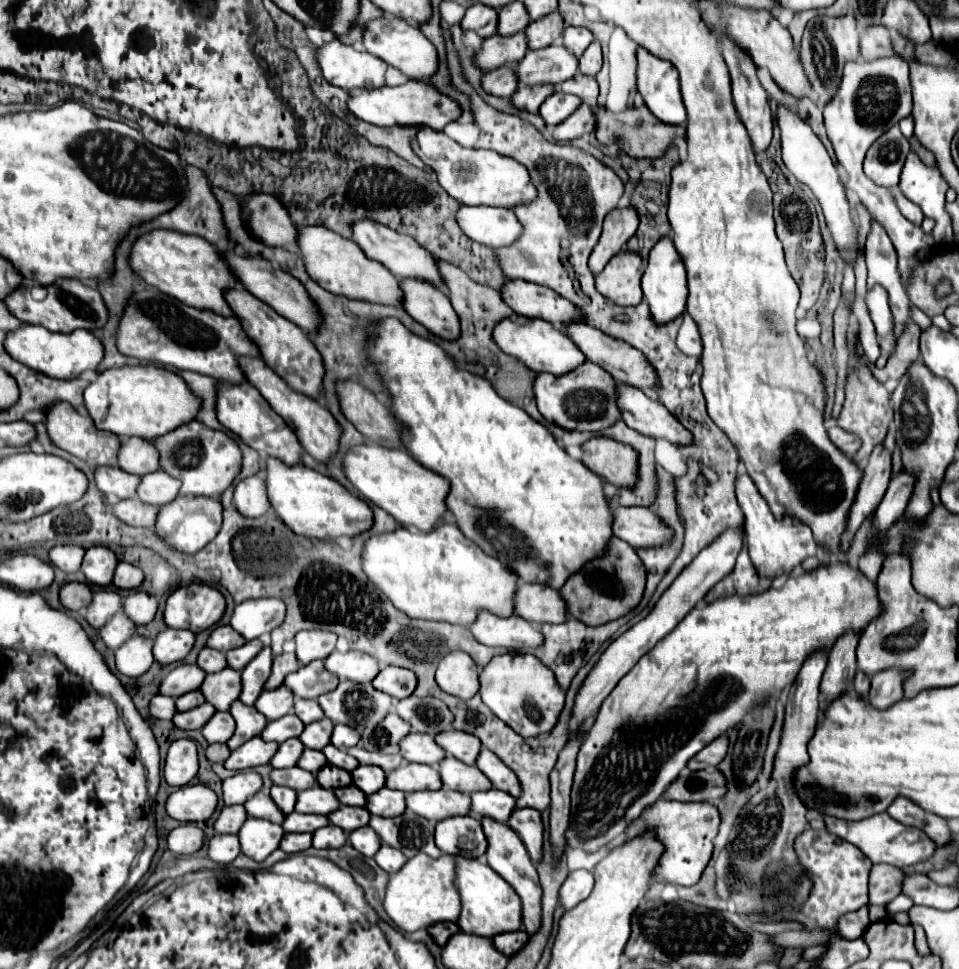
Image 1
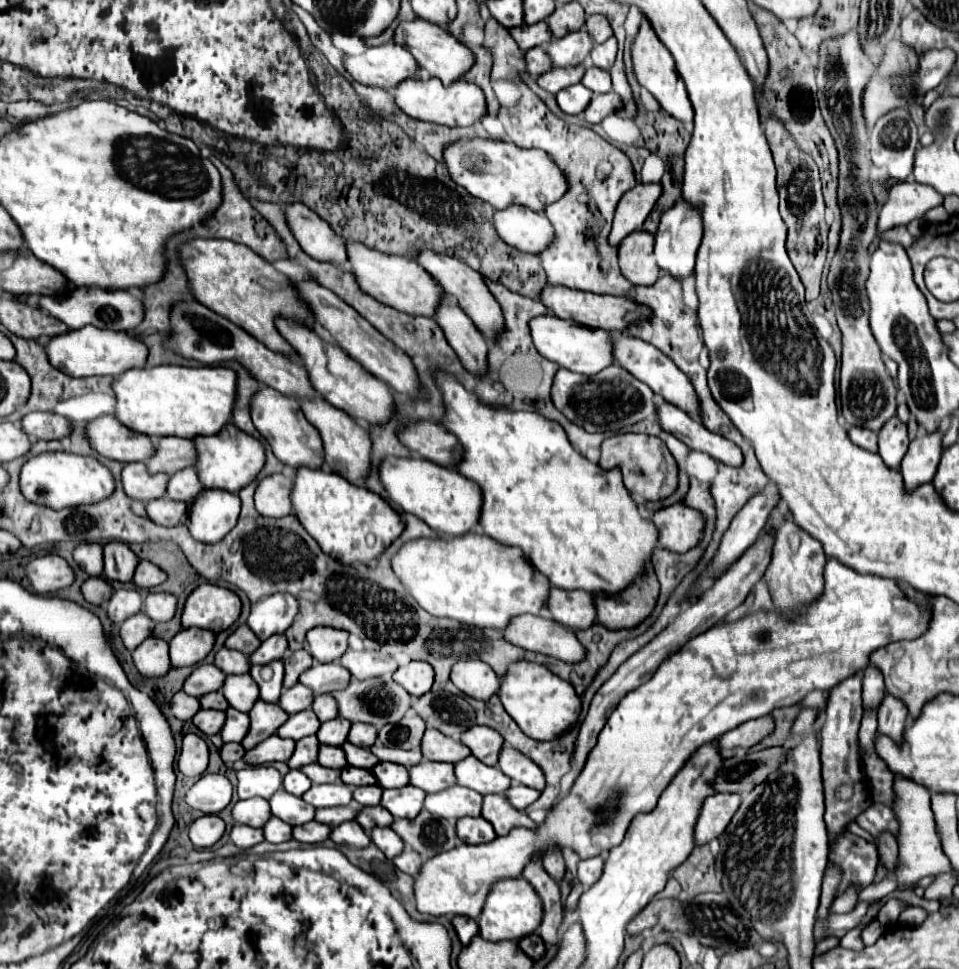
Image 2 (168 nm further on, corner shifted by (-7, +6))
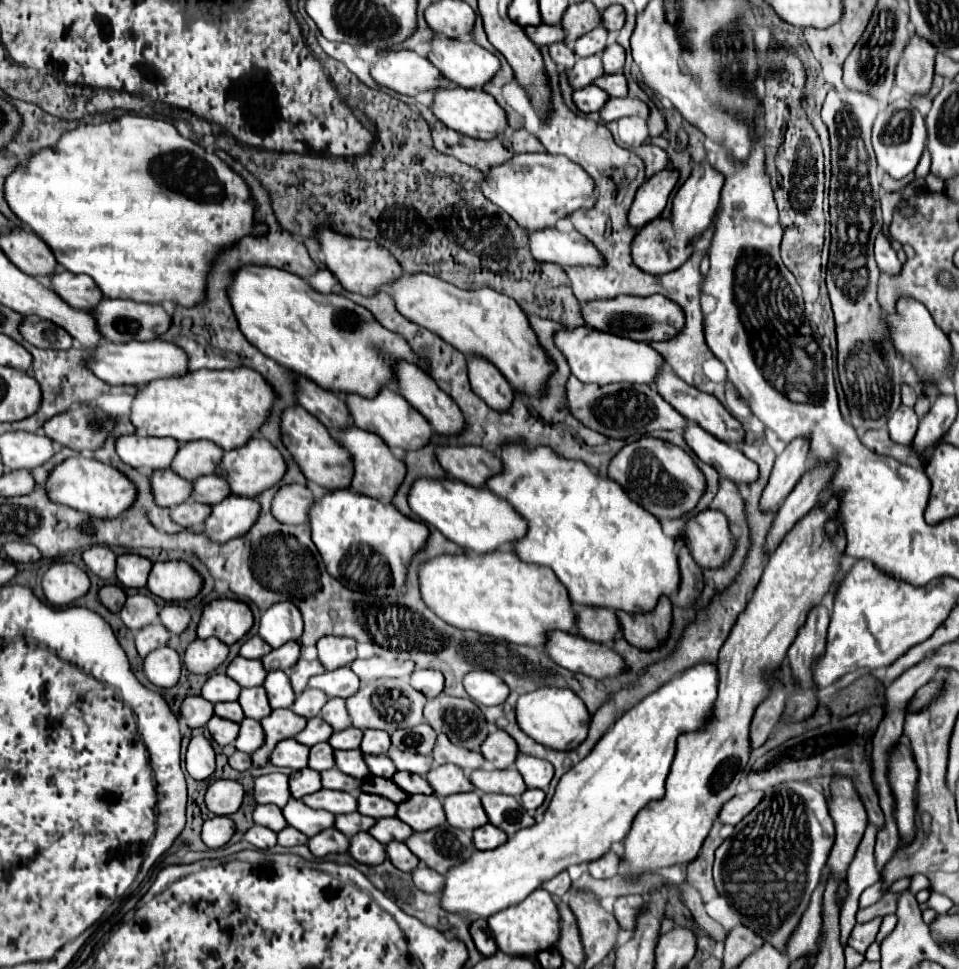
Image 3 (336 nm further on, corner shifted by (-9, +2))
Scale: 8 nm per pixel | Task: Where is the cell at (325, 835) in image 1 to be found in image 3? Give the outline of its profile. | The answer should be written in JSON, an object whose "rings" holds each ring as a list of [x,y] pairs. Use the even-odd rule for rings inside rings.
{"rings":[[[361,832],[357,836],[351,838],[351,846],[349,846],[349,854],[359,862],[359,864],[367,864],[367,866],[377,866],[381,862],[385,862],[387,854],[381,842],[377,842],[371,834]]]}

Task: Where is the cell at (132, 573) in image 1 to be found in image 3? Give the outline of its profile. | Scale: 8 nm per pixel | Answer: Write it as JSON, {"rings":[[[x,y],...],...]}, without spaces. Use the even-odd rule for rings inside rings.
{"rings":[[[159,562],[149,574],[147,588],[167,602],[181,602],[201,592],[203,578],[187,562]]]}

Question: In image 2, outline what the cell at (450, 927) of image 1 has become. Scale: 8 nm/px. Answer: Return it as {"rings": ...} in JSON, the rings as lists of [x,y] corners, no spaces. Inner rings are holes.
{"rings":[[[455,916],[453,918],[453,928],[455,928],[463,946],[467,946],[471,942],[471,938],[479,932],[477,922],[473,918],[465,918],[465,916]]]}

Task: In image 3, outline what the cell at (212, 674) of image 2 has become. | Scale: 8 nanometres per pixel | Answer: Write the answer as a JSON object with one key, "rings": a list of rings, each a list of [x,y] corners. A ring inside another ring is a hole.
{"rings":[[[213,674],[205,682],[201,696],[205,700],[217,704],[217,702],[233,702],[233,700],[237,700],[237,694],[241,694],[241,686],[237,686],[237,682],[233,682],[225,674]]]}

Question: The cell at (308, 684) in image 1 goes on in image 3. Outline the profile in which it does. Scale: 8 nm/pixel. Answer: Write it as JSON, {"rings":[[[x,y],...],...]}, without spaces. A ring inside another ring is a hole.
{"rings":[[[343,666],[333,672],[323,672],[319,676],[313,676],[309,680],[309,686],[323,690],[329,698],[331,696],[351,698],[359,690],[359,678],[357,678],[357,674],[353,674],[353,670],[349,666]]]}

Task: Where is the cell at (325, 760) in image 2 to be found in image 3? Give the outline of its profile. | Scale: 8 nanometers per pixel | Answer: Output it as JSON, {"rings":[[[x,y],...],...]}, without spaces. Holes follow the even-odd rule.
{"rings":[[[337,750],[335,752],[335,762],[337,768],[357,780],[369,776],[369,768],[365,766],[365,760],[361,758],[361,750]]]}

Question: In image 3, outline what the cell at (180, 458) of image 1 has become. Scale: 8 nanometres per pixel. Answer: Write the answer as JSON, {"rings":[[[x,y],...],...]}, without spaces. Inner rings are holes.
{"rings":[[[251,438],[245,446],[225,452],[221,462],[221,476],[229,482],[231,492],[249,498],[257,498],[257,494],[275,486],[285,476],[285,472],[287,472],[287,462],[283,454],[265,438]]]}

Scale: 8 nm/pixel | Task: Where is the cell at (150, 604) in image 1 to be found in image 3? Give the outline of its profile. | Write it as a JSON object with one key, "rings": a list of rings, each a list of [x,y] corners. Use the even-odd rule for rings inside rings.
{"rings":[[[169,602],[169,604],[165,604],[165,606],[161,608],[159,618],[161,618],[163,626],[165,626],[171,634],[181,634],[181,632],[189,626],[189,622],[191,622],[189,610],[187,610],[185,606],[173,604],[173,602]]]}

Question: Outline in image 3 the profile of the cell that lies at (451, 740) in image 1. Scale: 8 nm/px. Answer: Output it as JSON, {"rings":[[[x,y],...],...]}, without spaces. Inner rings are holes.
{"rings":[[[495,730],[481,744],[481,754],[485,756],[487,762],[495,762],[493,768],[505,770],[505,768],[511,768],[513,762],[517,760],[519,748],[517,748],[517,742],[505,730]]]}

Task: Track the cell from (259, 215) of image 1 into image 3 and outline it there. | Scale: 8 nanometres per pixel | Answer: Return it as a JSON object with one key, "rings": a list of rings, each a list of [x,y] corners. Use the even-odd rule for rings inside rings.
{"rings":[[[321,228],[319,232],[321,234],[317,238],[321,242],[325,264],[337,276],[337,280],[345,290],[351,290],[355,294],[377,294],[377,290],[381,290],[383,286],[389,286],[395,280],[405,276],[405,272],[401,270],[401,264],[389,254],[389,250],[385,250],[383,246],[377,246],[377,242],[341,236],[331,232],[329,228]]]}

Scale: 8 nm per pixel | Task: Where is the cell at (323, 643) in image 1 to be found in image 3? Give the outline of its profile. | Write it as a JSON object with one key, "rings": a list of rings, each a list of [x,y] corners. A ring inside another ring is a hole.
{"rings":[[[325,636],[317,642],[319,660],[325,670],[335,670],[341,666],[349,666],[357,658],[355,640],[353,638],[339,638],[339,636]]]}

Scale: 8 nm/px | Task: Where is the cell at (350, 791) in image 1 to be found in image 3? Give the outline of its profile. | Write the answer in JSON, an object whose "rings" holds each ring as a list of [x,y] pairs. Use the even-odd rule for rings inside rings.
{"rings":[[[365,792],[359,794],[359,812],[365,814],[365,816],[371,816],[371,818],[379,820],[379,818],[395,816],[395,810],[397,810],[397,804],[385,800],[381,796],[365,794]]]}

